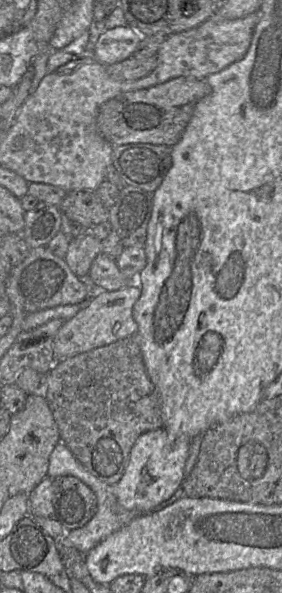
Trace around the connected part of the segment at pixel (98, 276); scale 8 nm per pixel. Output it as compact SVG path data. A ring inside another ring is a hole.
M103 253L93 260L88 274L100 291L116 291L134 282L120 271L115 259Z

